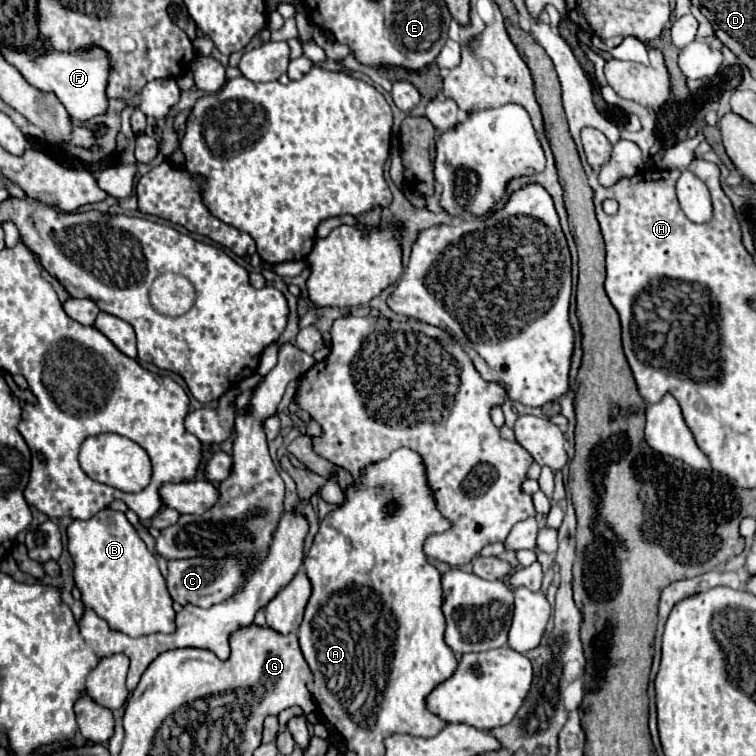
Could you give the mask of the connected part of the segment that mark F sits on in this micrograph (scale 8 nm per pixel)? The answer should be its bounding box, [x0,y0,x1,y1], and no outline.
[2,48,108,122]

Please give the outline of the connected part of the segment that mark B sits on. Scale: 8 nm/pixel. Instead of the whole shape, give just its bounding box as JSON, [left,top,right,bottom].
[68,510,176,636]

